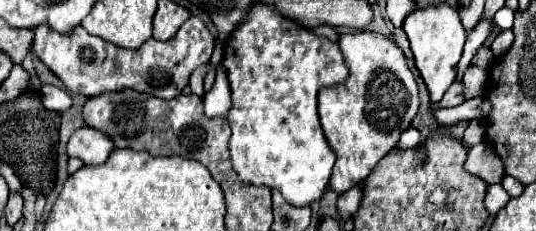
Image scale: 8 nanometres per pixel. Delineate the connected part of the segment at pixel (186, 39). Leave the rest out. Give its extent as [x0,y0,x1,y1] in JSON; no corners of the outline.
[33,16,215,100]

